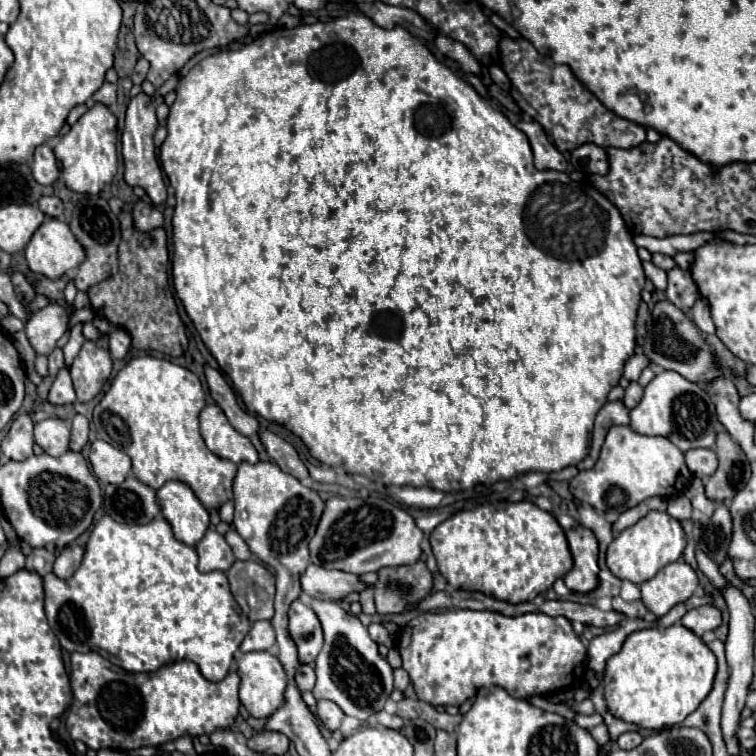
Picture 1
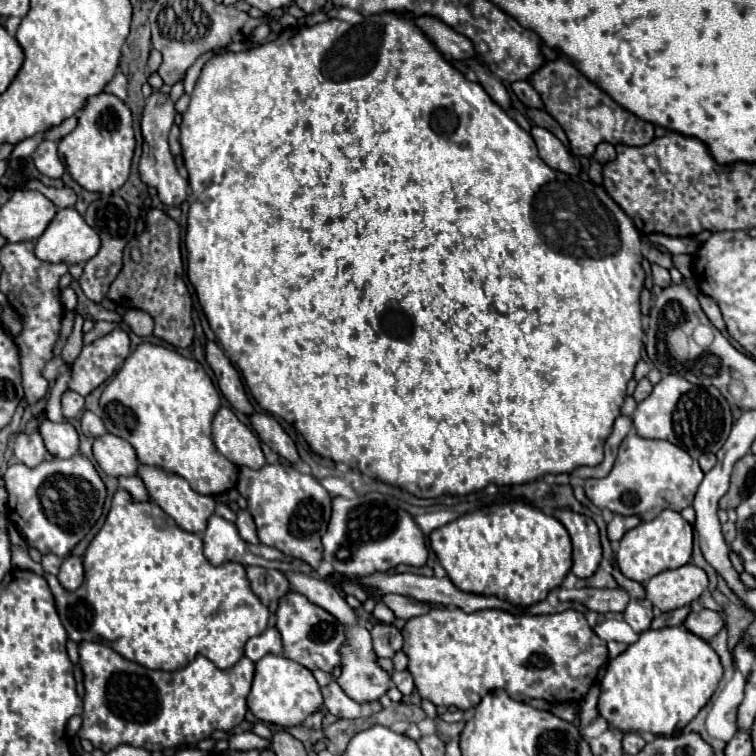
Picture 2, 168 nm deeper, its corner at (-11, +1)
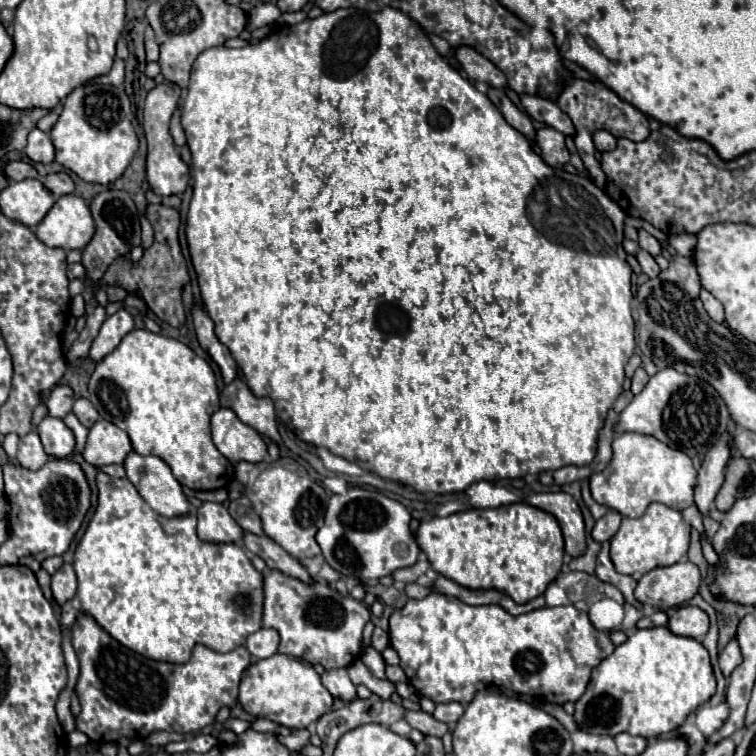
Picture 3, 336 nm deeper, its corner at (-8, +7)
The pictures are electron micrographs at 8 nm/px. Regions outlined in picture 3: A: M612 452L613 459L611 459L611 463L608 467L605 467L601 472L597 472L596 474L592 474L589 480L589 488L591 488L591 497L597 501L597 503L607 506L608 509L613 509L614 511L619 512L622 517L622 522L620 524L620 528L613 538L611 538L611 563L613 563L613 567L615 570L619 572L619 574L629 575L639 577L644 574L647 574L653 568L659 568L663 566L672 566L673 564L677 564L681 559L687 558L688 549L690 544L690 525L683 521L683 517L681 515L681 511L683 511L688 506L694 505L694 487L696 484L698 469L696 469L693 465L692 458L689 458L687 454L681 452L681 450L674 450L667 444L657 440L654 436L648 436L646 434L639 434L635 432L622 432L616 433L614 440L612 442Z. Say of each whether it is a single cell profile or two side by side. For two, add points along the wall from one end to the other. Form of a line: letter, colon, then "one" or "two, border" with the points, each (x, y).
A: two, border (680, 511), (664, 503), (653, 501), (640, 516), (622, 517)

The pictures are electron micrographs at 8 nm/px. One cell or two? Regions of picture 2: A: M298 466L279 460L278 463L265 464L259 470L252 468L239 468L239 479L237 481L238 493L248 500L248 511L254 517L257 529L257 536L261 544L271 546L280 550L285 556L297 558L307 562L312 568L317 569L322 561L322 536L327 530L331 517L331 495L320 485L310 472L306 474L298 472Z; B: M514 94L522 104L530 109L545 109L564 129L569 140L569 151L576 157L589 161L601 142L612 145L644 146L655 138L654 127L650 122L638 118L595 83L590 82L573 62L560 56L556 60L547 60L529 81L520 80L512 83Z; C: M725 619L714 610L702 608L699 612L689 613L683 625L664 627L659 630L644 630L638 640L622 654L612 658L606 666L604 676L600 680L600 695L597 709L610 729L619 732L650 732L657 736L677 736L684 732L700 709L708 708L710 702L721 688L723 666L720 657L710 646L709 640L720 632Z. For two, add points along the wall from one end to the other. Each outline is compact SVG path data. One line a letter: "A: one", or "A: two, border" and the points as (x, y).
A: one
B: two, border (529, 81), (540, 96), (540, 100), (545, 108)
C: two, border (682, 625), (695, 633), (708, 641)

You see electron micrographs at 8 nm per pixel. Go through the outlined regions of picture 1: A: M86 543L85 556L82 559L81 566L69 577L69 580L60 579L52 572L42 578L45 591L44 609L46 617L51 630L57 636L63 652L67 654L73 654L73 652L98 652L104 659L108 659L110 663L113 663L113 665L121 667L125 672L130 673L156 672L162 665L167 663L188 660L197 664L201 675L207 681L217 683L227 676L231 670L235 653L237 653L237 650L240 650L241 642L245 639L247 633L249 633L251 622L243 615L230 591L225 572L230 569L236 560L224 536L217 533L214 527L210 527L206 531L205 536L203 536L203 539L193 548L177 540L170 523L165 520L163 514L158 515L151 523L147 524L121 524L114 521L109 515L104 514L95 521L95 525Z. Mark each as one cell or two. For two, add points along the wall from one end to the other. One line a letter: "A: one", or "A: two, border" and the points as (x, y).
A: two, border (195, 548), (197, 567), (200, 570), (220, 570), (224, 573)

